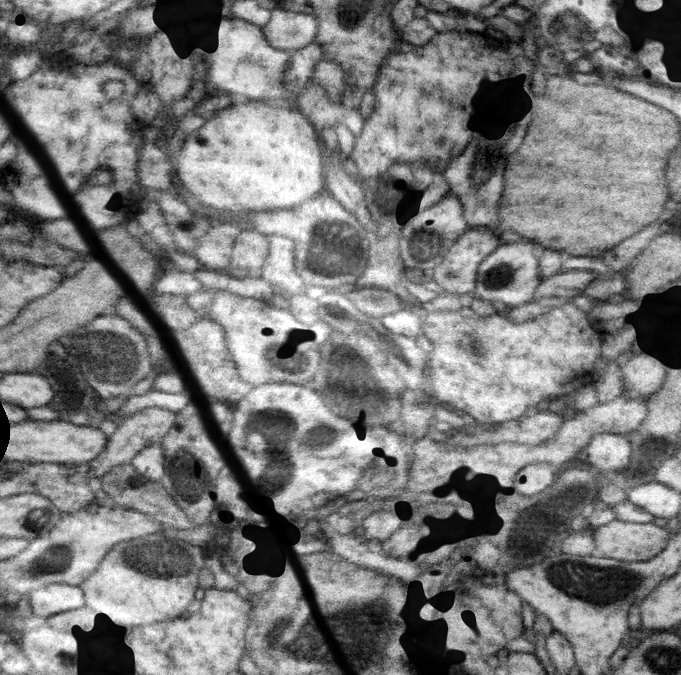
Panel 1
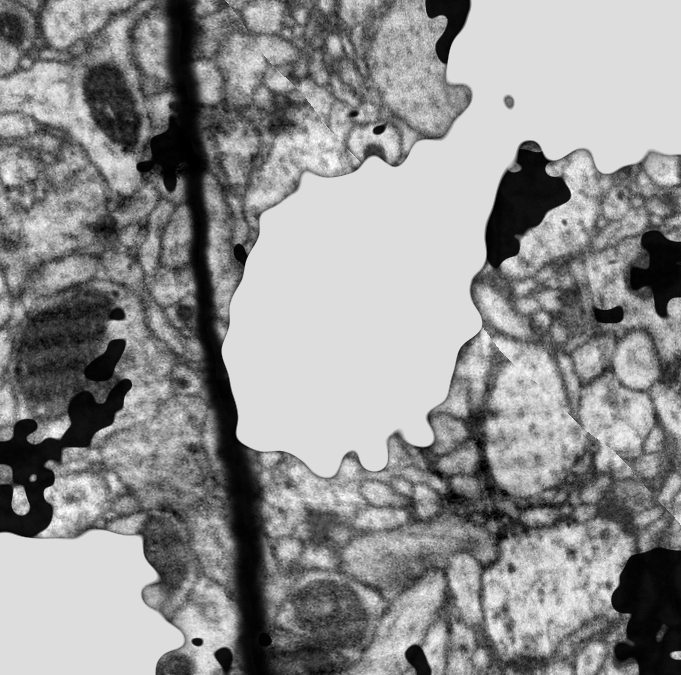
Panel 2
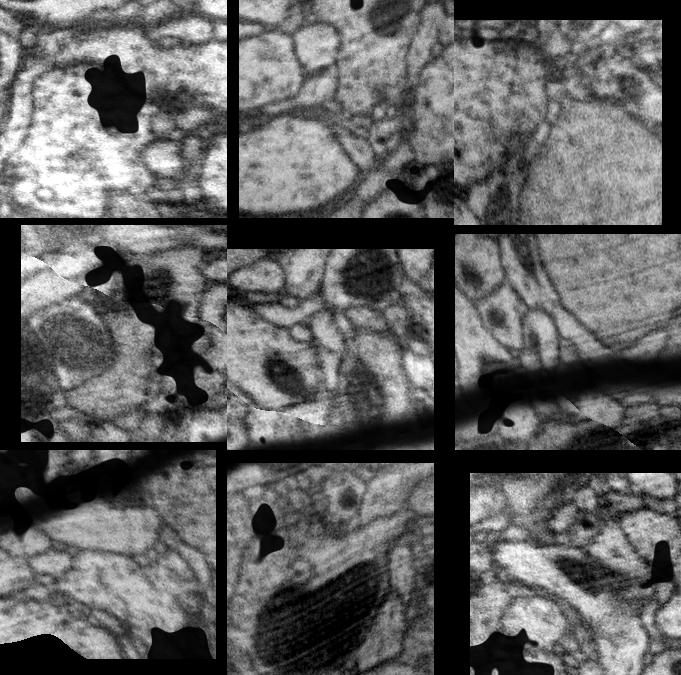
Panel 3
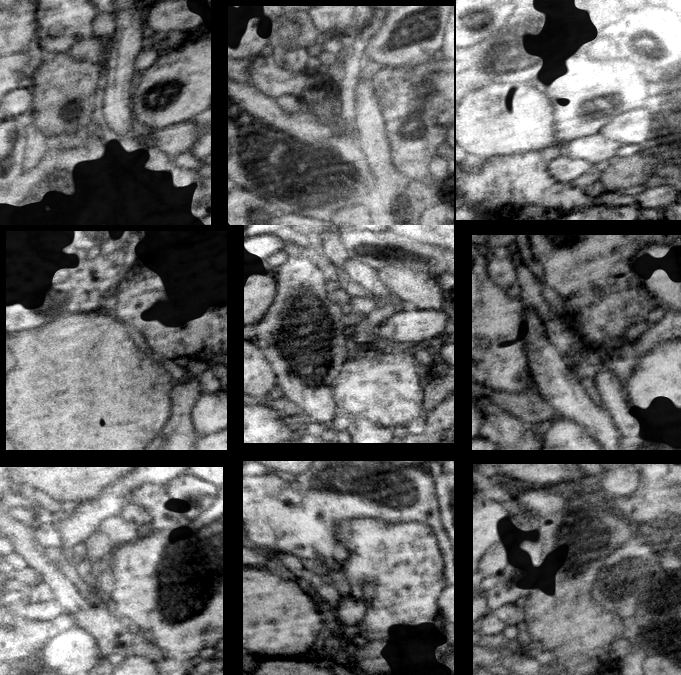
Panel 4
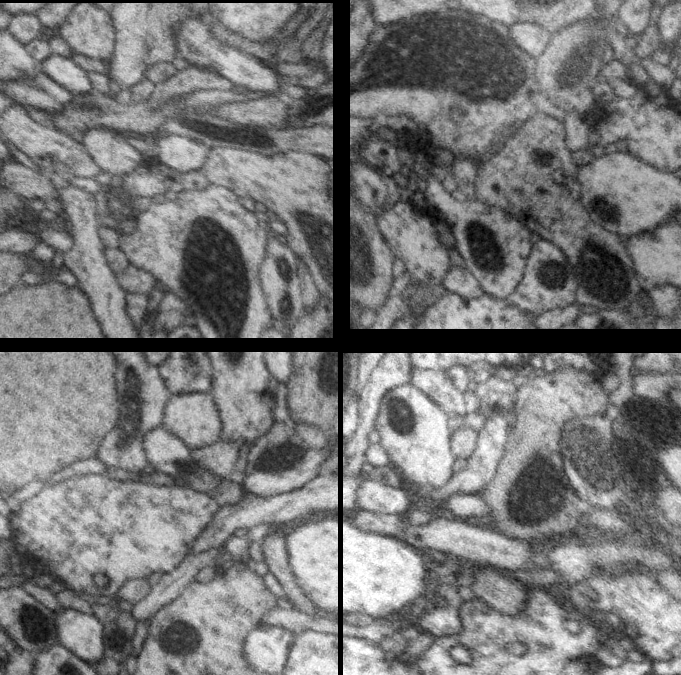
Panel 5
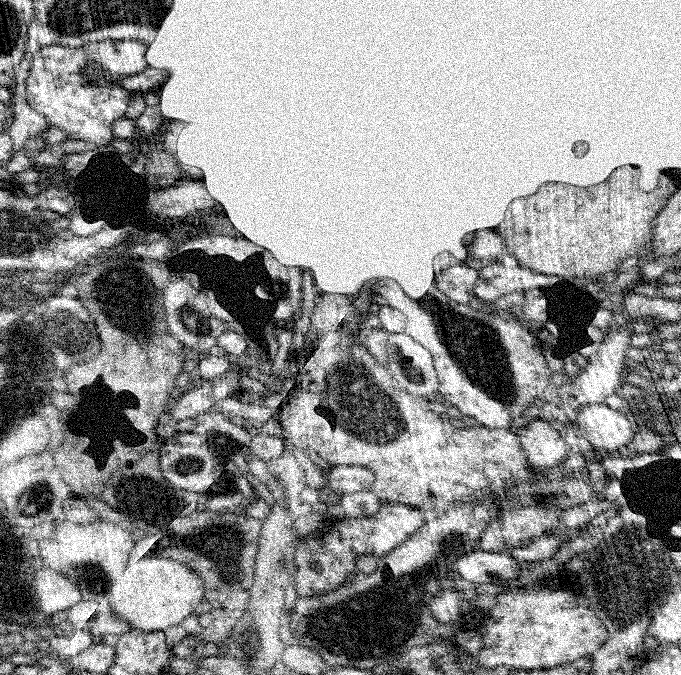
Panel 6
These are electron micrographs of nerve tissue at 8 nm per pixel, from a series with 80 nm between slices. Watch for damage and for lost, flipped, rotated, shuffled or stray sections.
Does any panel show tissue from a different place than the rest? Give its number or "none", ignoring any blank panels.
none

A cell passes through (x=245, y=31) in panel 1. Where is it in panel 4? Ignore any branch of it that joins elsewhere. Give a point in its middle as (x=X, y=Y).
(x=297, y=519)

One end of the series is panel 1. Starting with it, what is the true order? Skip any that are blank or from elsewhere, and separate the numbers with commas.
1, 2, 3, 5, 4, 6

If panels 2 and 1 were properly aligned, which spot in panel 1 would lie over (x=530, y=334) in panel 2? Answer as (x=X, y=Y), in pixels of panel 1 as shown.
(x=313, y=142)

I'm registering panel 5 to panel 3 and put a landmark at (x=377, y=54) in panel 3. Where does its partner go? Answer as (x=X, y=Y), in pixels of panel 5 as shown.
(x=207, y=610)

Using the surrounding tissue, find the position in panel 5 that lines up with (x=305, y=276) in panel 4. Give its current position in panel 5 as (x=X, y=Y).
(x=131, y=74)

